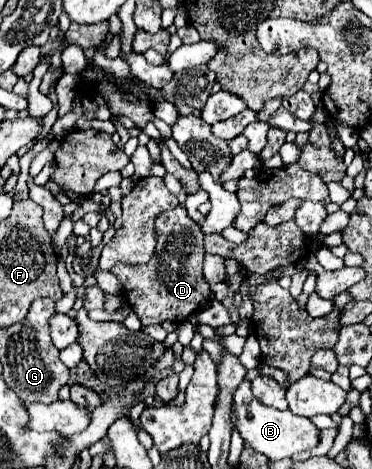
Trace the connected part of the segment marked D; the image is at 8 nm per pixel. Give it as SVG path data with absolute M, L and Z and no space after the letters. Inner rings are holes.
M183 206L161 212L155 218L157 228L157 248L155 256L147 264L115 264L111 272L123 284L123 296L129 306L139 314L143 328L153 324L163 324L165 320L183 324L191 314L201 312L209 300L211 290L207 280L203 280L203 230L193 222Z

